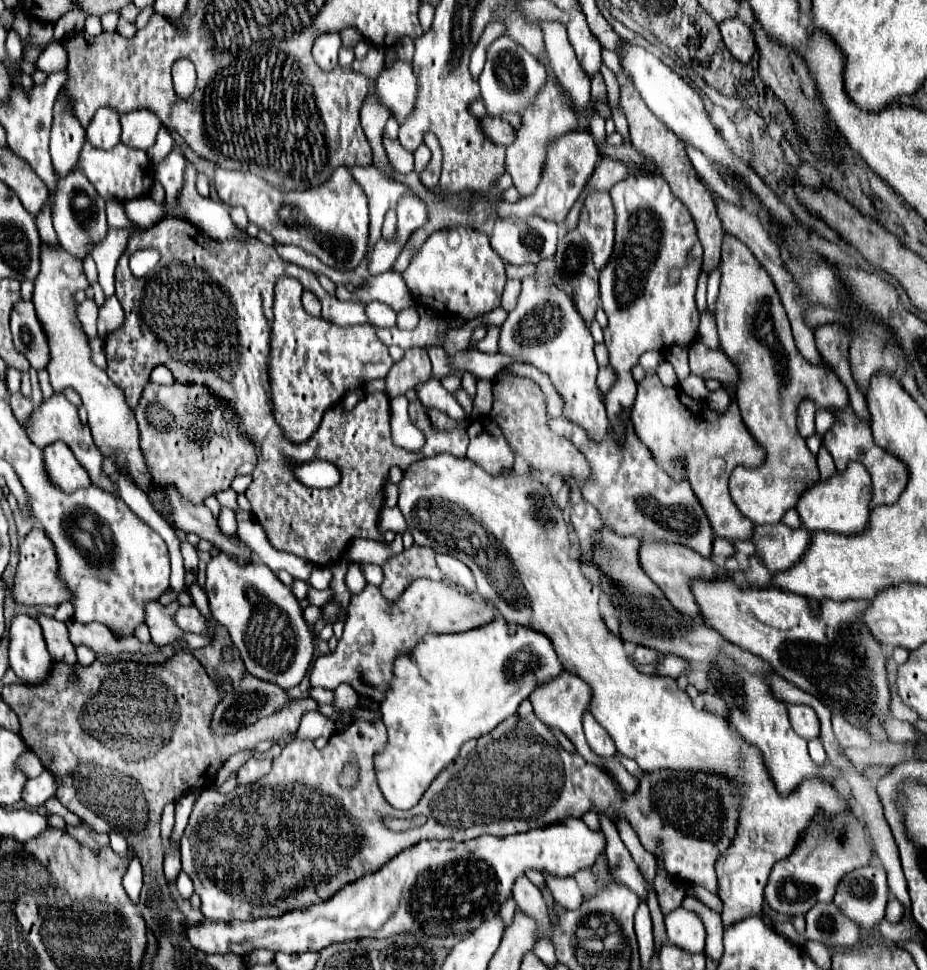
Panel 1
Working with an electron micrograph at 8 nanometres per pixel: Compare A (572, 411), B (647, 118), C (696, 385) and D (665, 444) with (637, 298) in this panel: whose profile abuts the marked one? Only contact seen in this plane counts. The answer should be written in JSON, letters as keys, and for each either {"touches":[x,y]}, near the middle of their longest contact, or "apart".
{"A":{"touches":[605,411]},"B":{"touches":[677,197]},"C":"apart","D":{"touches":[634,401]}}

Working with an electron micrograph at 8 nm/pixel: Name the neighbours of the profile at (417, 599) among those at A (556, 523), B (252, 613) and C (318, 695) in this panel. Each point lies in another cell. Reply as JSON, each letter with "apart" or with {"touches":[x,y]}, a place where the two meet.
{"A":{"touches":[489,602]},"B":{"touches":[312,663]},"C":{"touches":[323,688]}}

